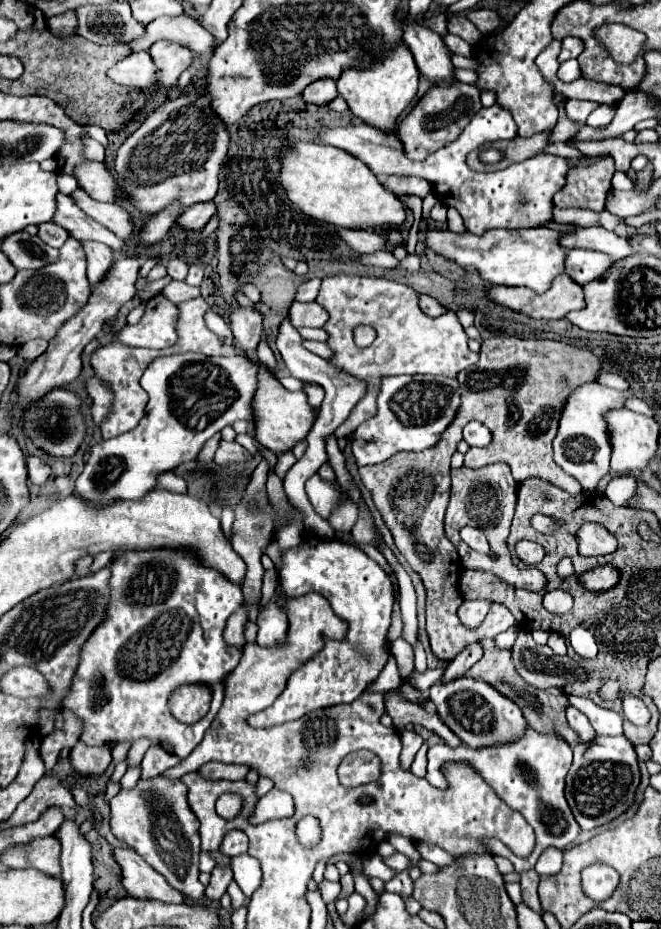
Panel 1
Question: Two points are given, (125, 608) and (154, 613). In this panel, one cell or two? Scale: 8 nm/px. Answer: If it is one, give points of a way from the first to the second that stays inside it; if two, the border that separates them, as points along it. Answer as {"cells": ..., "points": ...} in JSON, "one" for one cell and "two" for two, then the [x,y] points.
{"cells":"one","points":[[134,623]]}

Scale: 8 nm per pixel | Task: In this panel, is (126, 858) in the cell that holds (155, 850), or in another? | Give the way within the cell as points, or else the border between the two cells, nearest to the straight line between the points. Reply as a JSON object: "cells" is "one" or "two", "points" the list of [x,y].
{"cells":"two","points":[[129,847],[141,855],[157,873],[160,873],[171,887],[182,893],[185,901]]}

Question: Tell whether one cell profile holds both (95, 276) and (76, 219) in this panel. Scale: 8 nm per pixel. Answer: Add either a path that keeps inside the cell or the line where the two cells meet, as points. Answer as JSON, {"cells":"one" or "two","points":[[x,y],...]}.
{"cells":"two","points":[[81,242],[82,240],[93,240],[96,242],[105,243],[105,245],[108,245],[114,251],[115,257]]}

